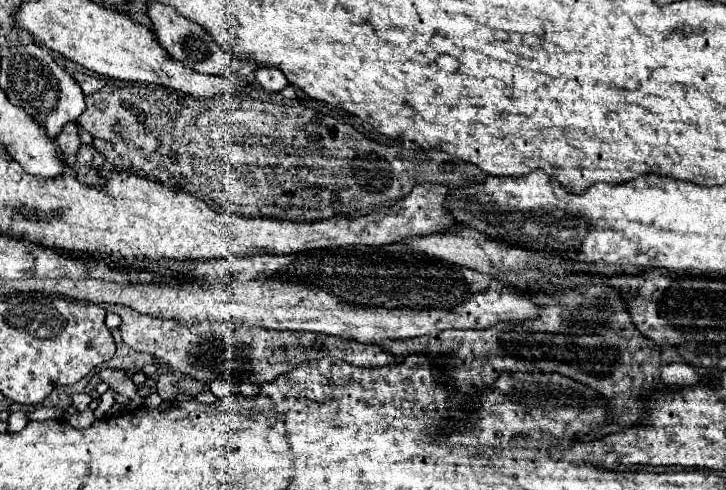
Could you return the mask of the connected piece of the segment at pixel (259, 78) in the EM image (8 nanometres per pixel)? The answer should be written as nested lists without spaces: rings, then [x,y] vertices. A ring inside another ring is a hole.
[[[258,68],[254,76],[256,76],[256,84],[264,92],[280,92],[284,86],[288,86],[286,76],[276,68]]]

